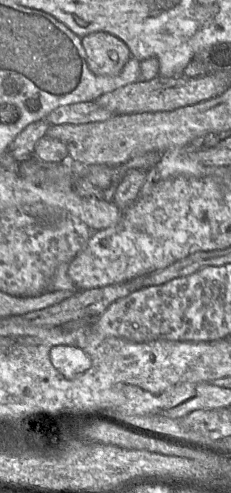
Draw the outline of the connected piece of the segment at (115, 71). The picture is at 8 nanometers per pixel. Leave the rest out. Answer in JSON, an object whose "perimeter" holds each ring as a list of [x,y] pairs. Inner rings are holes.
{"perimeter":[[[104,31],[82,37],[90,69],[103,76],[118,75],[132,57],[129,47],[117,36]]]}

